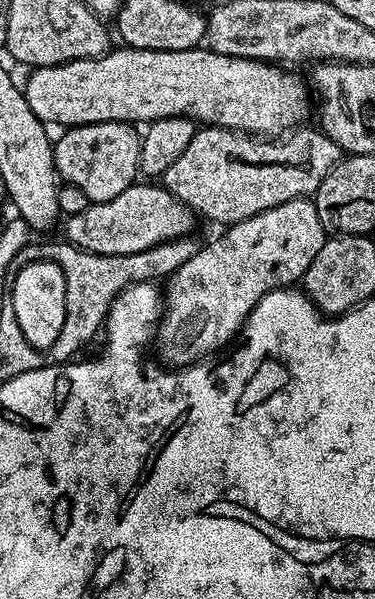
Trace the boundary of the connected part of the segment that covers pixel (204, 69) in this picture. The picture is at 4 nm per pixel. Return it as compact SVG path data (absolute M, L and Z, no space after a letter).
M118 46L116 49L110 49L106 55L100 55L94 59L80 59L79 61L67 61L59 65L50 67L35 67L28 72L29 80L23 83L25 100L27 105L31 105L31 113L39 117L42 123L52 125L58 123L58 128L68 129L71 127L82 127L84 123L131 123L134 125L148 125L154 119L163 117L175 117L184 115L187 119L192 119L201 125L210 127L227 127L230 131L243 131L246 135L255 135L258 137L281 137L294 129L300 128L301 123L309 115L309 93L311 87L306 84L293 71L284 71L286 69L281 65L274 65L272 62L262 62L260 59L233 58L230 55L220 55L219 53L206 49L204 46L183 49L182 51L152 51L151 49L135 49L134 47Z

